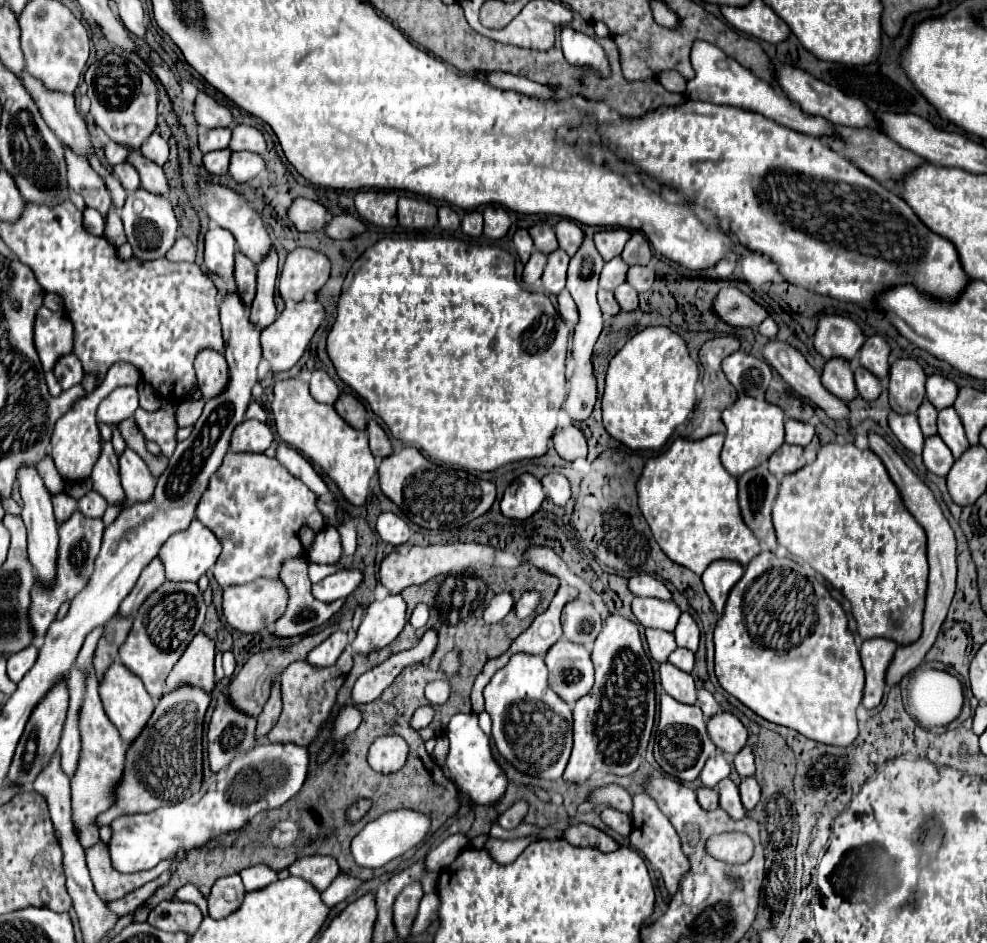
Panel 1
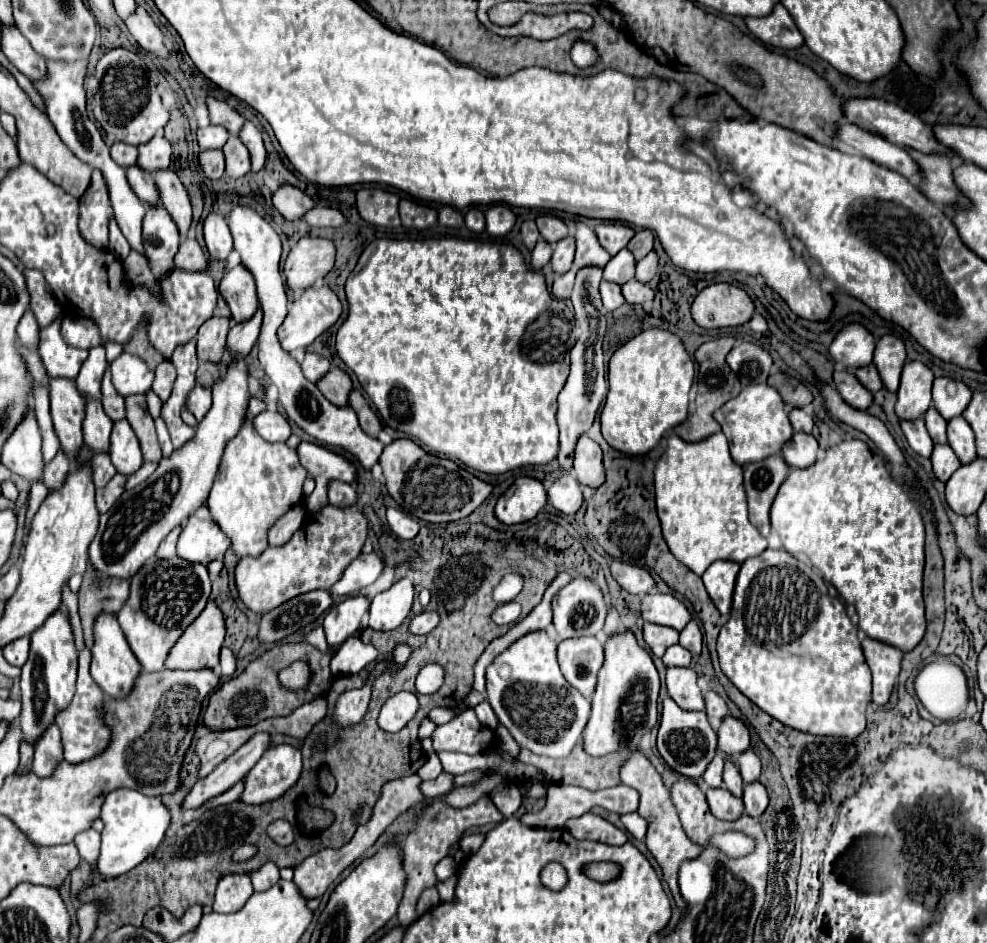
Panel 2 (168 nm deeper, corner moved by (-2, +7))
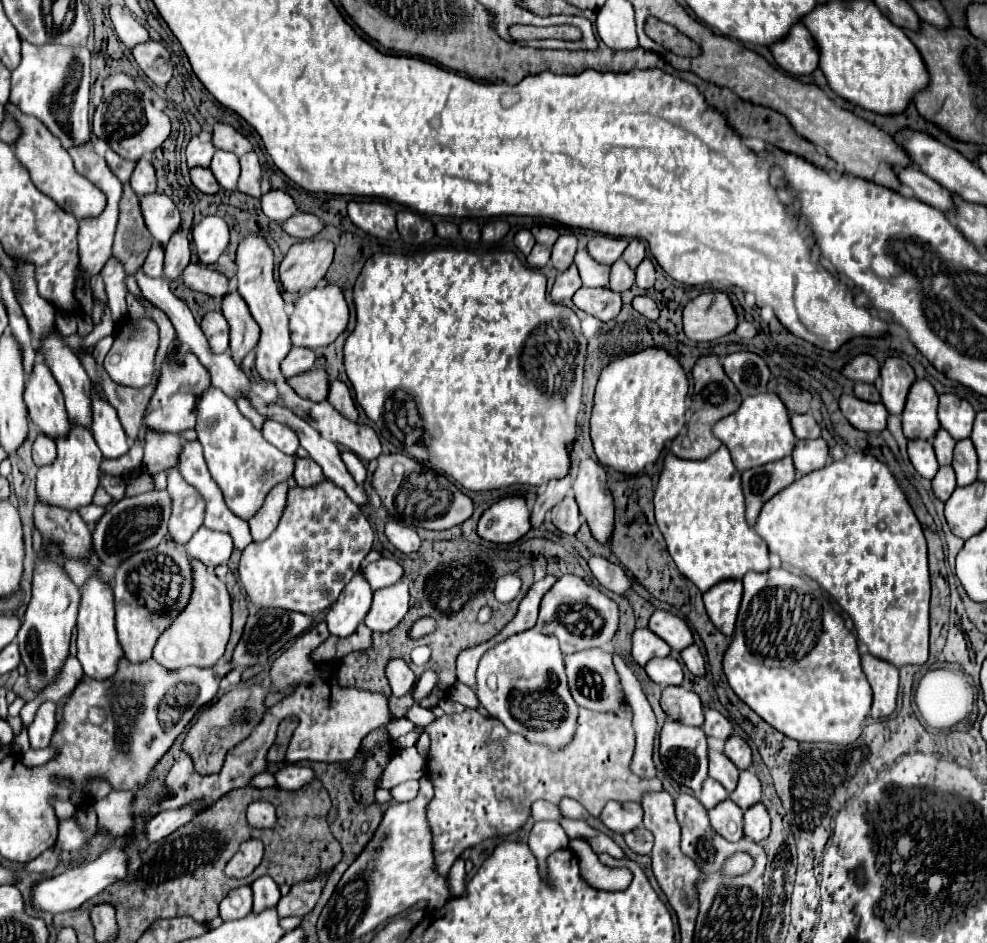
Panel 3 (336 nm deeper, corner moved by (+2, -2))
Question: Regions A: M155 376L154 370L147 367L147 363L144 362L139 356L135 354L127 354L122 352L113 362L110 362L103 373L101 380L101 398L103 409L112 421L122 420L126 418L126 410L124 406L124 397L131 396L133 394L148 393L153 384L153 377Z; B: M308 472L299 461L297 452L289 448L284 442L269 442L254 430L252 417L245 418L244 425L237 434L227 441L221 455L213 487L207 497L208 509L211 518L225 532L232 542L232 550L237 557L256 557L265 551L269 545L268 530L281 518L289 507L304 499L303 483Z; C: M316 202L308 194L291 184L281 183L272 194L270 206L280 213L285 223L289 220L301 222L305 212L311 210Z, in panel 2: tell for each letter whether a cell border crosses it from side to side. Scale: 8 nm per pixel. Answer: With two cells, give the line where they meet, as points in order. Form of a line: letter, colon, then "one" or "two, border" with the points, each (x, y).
A: two, border (109, 364), (111, 384), (123, 397)
B: one
C: one

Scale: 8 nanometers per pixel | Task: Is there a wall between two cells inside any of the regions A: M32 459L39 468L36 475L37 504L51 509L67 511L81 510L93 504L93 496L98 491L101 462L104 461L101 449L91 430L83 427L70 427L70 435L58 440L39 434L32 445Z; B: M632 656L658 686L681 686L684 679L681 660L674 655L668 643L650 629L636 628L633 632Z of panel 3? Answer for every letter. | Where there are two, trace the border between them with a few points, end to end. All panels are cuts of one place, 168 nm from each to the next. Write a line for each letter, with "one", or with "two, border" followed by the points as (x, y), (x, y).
A: two, border (55, 440), (56, 456), (54, 460), (50, 464), (39, 468)
B: two, border (673, 655), (651, 658), (644, 665), (645, 667)

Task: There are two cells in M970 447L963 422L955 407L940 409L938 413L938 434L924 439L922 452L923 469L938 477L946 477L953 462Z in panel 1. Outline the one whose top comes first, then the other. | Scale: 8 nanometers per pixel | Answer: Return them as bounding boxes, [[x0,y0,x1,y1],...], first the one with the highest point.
[[938,407,970,458],[923,434,956,477]]

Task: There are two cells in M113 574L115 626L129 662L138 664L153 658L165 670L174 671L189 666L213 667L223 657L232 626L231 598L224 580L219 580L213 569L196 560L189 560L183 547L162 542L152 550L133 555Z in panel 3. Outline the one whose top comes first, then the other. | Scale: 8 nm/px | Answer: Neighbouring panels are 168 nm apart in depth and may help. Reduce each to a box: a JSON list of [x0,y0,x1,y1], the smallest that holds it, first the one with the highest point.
[[113,542,195,663],[153,560,231,671]]

